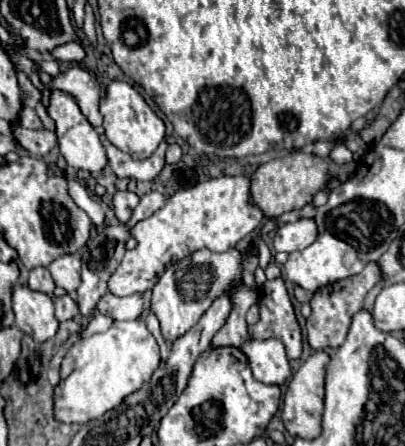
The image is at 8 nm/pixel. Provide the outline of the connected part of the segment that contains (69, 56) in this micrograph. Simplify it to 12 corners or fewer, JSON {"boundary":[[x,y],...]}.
{"boundary":[[78,43],[52,51],[58,61],[80,63],[86,57]]}

